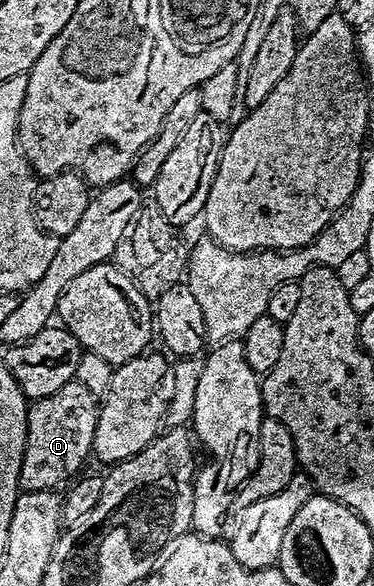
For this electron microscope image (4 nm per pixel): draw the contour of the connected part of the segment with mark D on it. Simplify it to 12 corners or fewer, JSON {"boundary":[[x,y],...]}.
{"boundary":[[76,380],[28,407],[22,491],[90,461],[98,399]]}

